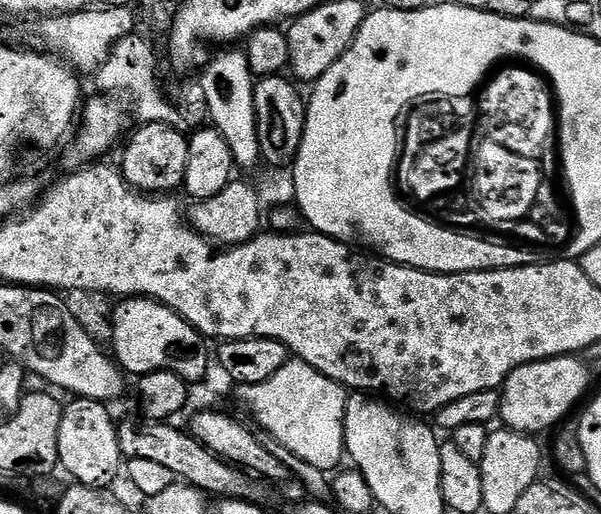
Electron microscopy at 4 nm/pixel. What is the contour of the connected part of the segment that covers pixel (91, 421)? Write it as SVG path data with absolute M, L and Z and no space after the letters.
M85 397L69 402L64 405L62 424L58 427L60 469L68 472L75 484L108 489L115 483L119 473L121 476L122 462L125 460L118 447L117 418L112 418L108 410L111 408L105 402L91 401Z

